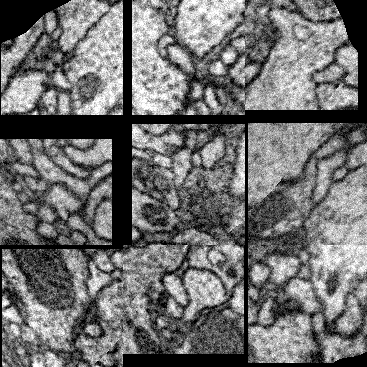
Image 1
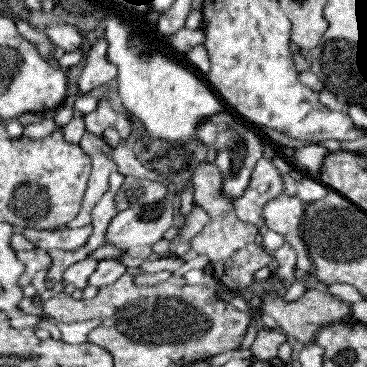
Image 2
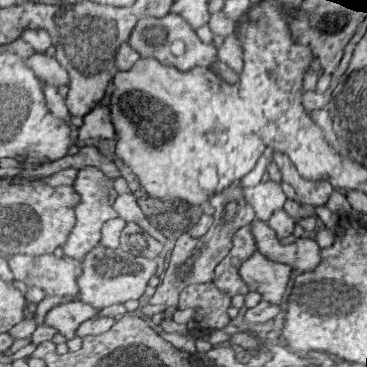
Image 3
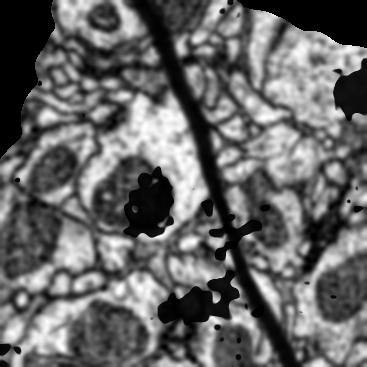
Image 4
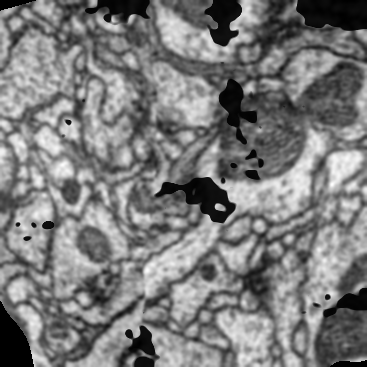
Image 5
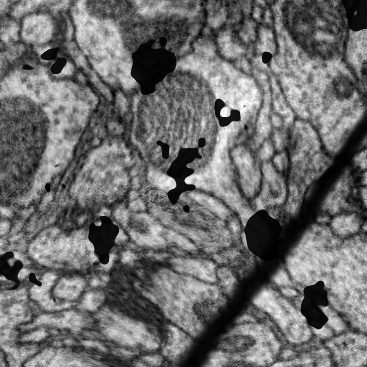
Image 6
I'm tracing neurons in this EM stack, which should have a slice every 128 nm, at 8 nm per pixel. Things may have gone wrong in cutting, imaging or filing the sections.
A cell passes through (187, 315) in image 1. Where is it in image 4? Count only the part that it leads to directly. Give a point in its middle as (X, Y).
(278, 139)

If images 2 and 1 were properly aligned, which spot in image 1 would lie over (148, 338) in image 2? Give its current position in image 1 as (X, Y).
(14, 261)

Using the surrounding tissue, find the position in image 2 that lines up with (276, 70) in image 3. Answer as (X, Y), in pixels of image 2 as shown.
(246, 44)

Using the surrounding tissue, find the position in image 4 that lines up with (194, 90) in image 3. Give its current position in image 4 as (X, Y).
(114, 143)

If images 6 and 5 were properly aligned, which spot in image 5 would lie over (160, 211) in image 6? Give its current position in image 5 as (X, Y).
(168, 173)

